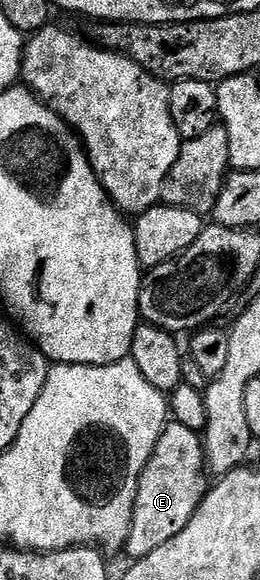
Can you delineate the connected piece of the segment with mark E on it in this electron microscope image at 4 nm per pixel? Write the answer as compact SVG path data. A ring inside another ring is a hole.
M174 420L169 421L158 444L154 444L154 452L136 484L128 533L124 535L122 547L123 553L129 554L129 559L145 558L188 523L188 517L210 489L209 479L204 479L203 473L201 435Z

